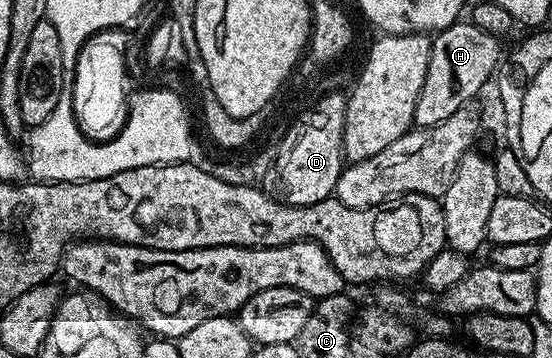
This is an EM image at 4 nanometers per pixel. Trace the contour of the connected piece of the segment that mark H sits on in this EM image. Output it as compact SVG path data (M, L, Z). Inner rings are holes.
M456 21L438 32L431 40L429 69L425 73L425 85L421 85L421 97L417 97L415 110L416 128L432 127L445 117L453 117L457 109L468 106L471 99L487 82L492 82L501 62L500 40L494 35L477 29L470 21Z

